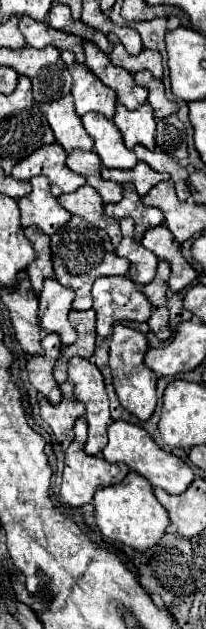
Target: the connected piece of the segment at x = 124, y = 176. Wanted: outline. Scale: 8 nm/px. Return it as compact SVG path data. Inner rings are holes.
M138 162L134 168L130 170L110 170L110 168L102 168L102 178L104 180L112 180L112 182L118 182L118 184L134 184L136 186L136 192L140 196L148 194L152 186L160 184L162 180L170 180L168 174L160 174L156 170L152 170L148 164L144 162Z

